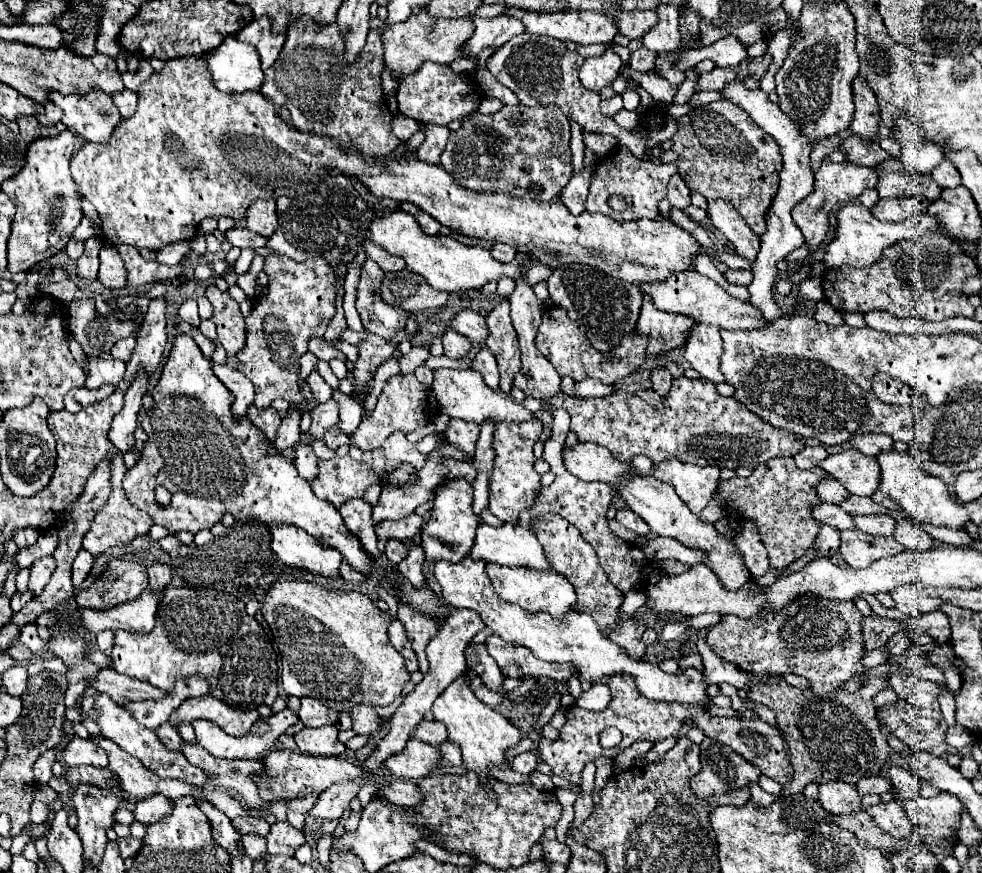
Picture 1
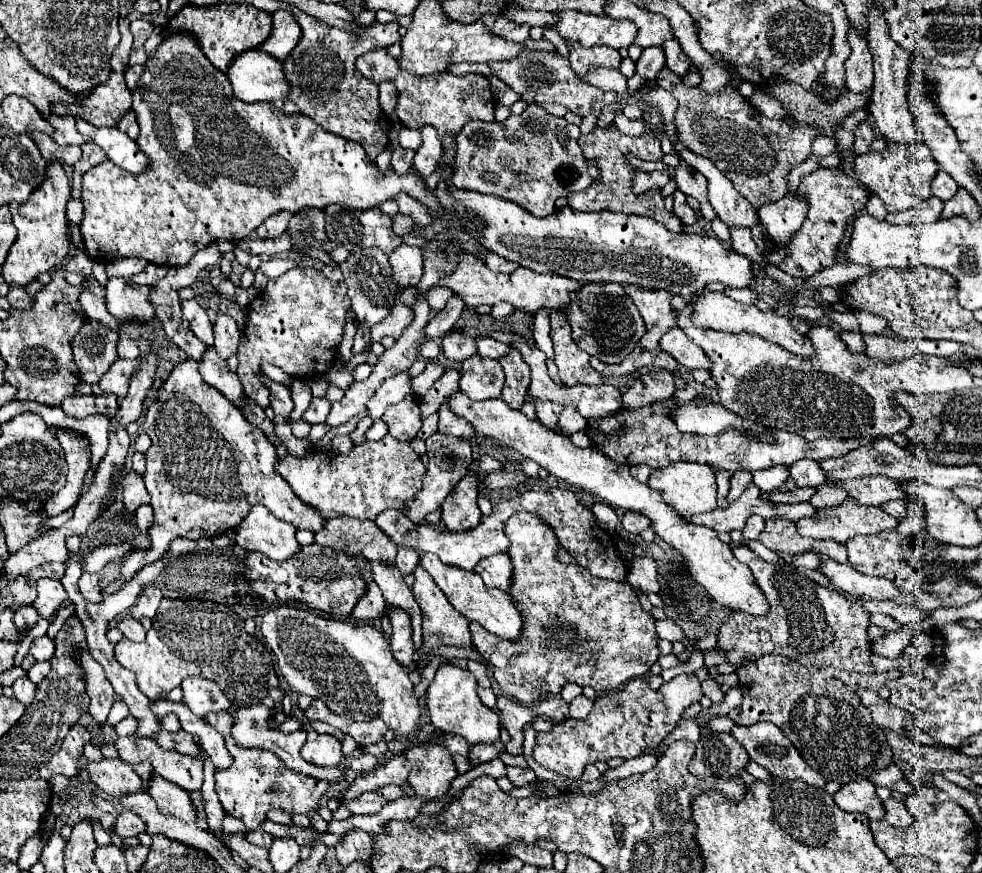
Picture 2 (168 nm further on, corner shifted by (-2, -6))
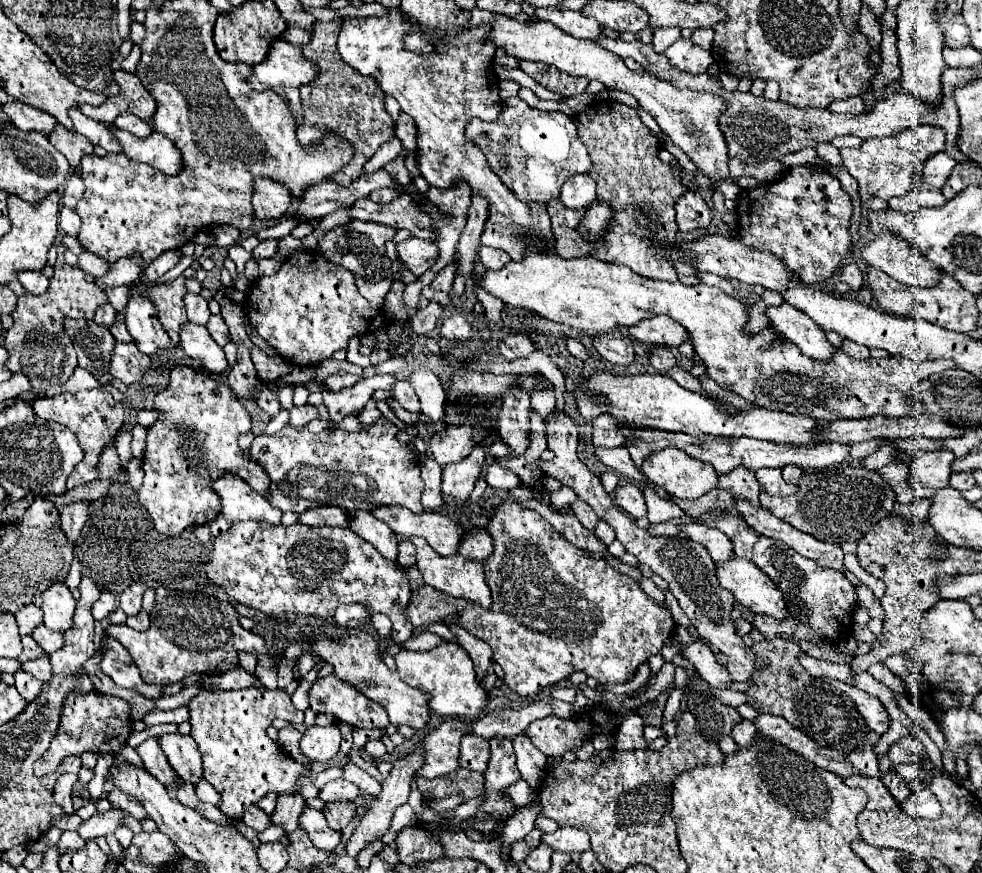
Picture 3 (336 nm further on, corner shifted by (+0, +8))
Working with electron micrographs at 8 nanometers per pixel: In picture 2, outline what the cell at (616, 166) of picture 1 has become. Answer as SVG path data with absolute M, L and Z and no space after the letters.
M662 170L662 172L636 172L632 176L632 192L634 194L646 194L650 190L658 190L658 188L664 188L668 182L672 180L672 174L668 170Z

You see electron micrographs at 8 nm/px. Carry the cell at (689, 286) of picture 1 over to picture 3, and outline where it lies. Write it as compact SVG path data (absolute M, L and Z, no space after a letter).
M780 304L768 308L772 326L776 326L788 340L792 340L802 354L828 362L834 356L834 346L828 342L824 330L804 312L792 308L790 304Z

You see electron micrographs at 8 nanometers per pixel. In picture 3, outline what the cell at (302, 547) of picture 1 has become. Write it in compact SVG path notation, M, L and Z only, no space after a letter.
M224 472L212 482L212 490L220 498L224 518L234 524L242 520L264 520L270 524L280 524L282 512L272 508L262 494L252 490L240 476Z

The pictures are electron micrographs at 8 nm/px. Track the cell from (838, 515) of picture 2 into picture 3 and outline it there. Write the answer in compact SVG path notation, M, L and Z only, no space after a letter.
M856 462L806 472L798 482L798 492L790 496L770 496L766 490L760 490L760 506L764 510L788 522L796 530L830 544L860 540L874 524L892 512L894 502L896 496L888 482L878 472L870 472Z

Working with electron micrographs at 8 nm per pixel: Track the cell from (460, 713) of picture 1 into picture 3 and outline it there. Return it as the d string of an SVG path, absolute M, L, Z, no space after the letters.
M442 642L432 650L400 650L396 656L400 678L430 696L430 708L440 716L478 716L486 706L488 694L476 684L474 664L468 652L452 642Z

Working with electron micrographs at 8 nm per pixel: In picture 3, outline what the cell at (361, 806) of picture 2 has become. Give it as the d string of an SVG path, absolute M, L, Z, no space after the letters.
M332 780L324 788L320 788L318 798L324 802L334 802L334 800L354 800L358 796L358 788L348 782L348 780Z

